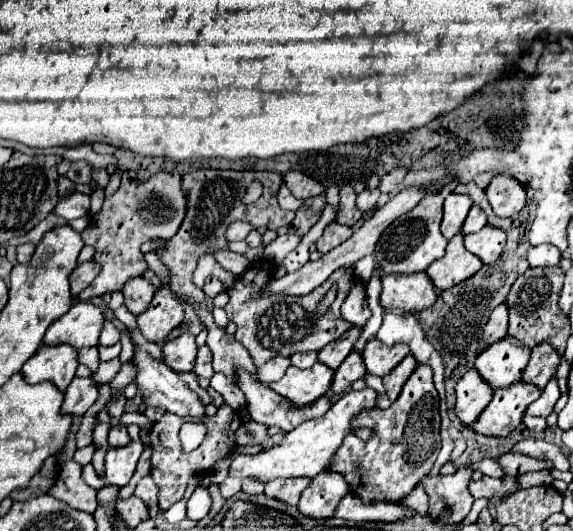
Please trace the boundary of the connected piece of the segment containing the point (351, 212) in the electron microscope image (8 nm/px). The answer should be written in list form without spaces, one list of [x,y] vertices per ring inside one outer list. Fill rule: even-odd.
[[[343,186],[339,196],[341,196],[341,202],[339,202],[339,212],[335,222],[351,226],[351,228],[357,226],[361,220],[361,210],[357,210],[355,206],[355,190],[351,186]]]

